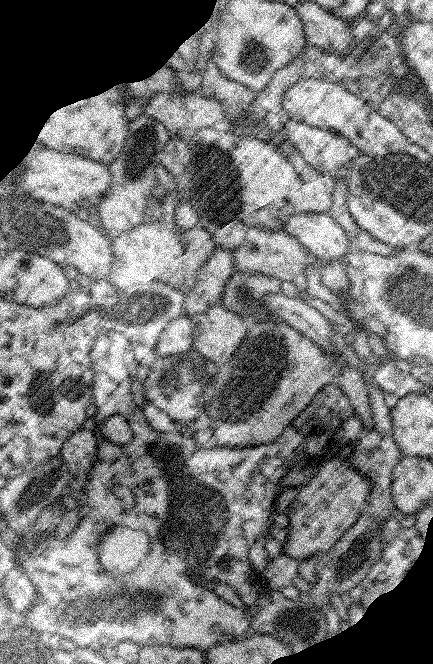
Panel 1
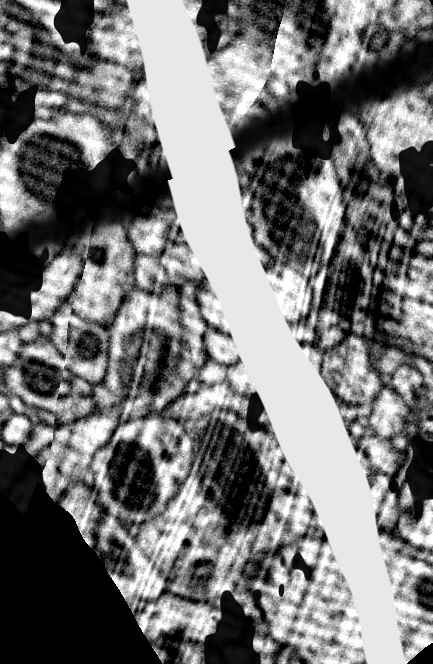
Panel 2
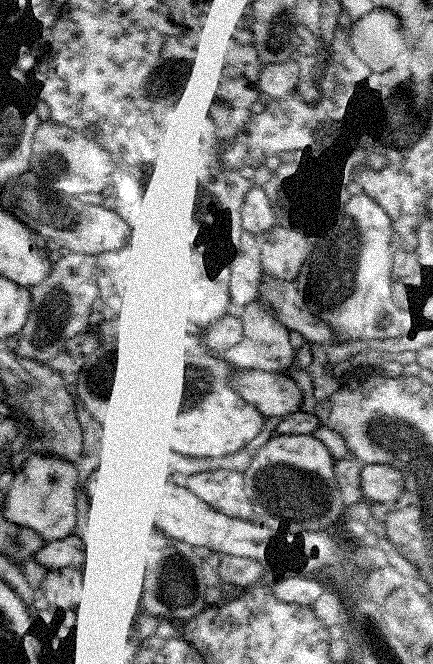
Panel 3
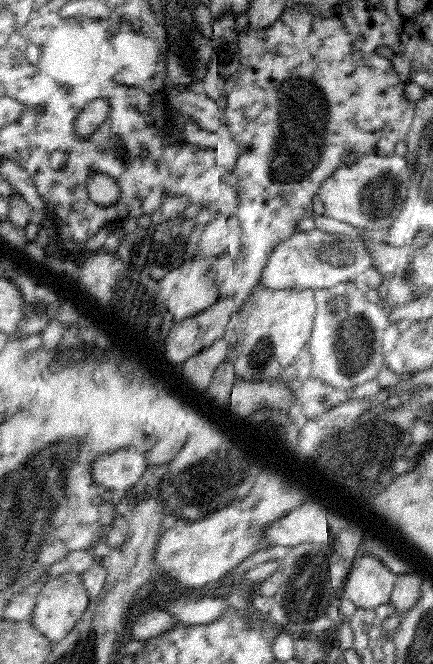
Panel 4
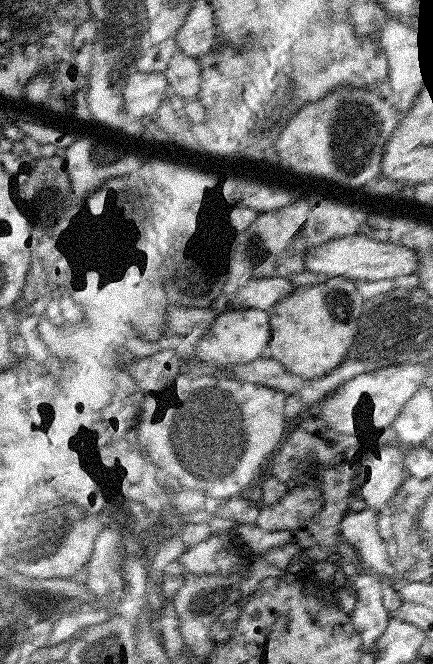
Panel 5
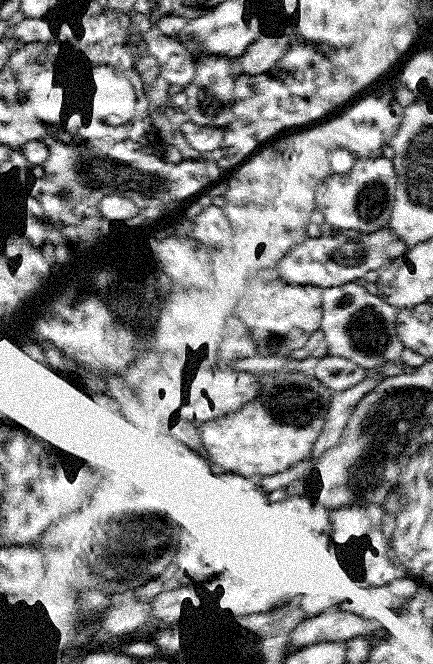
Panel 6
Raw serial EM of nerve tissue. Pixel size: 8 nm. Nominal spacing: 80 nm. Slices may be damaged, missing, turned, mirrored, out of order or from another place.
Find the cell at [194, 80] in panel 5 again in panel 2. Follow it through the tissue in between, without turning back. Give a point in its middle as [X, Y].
[381, 456]

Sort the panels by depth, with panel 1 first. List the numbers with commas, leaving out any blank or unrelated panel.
1, 3, 6, 4, 2, 5

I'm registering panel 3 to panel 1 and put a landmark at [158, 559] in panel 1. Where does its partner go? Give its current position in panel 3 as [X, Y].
[410, 63]

